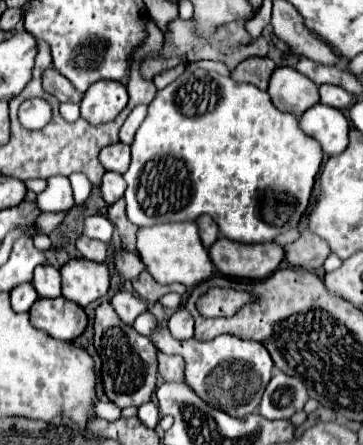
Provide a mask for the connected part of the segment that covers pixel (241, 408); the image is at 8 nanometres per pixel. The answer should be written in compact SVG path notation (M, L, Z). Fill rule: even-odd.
M156 326L156 330L150 334L150 340L154 342L154 346L162 352L168 354L180 354L186 362L186 370L184 370L184 378L186 384L210 406L224 410L230 416L246 416L258 410L262 392L266 388L266 384L272 378L272 358L268 354L268 350L264 350L262 344L258 342L250 342L250 340L240 340L236 336L216 336L208 342L200 342L200 340L176 340L168 330L164 330L162 326ZM210 372L218 374L214 378L208 378Z

